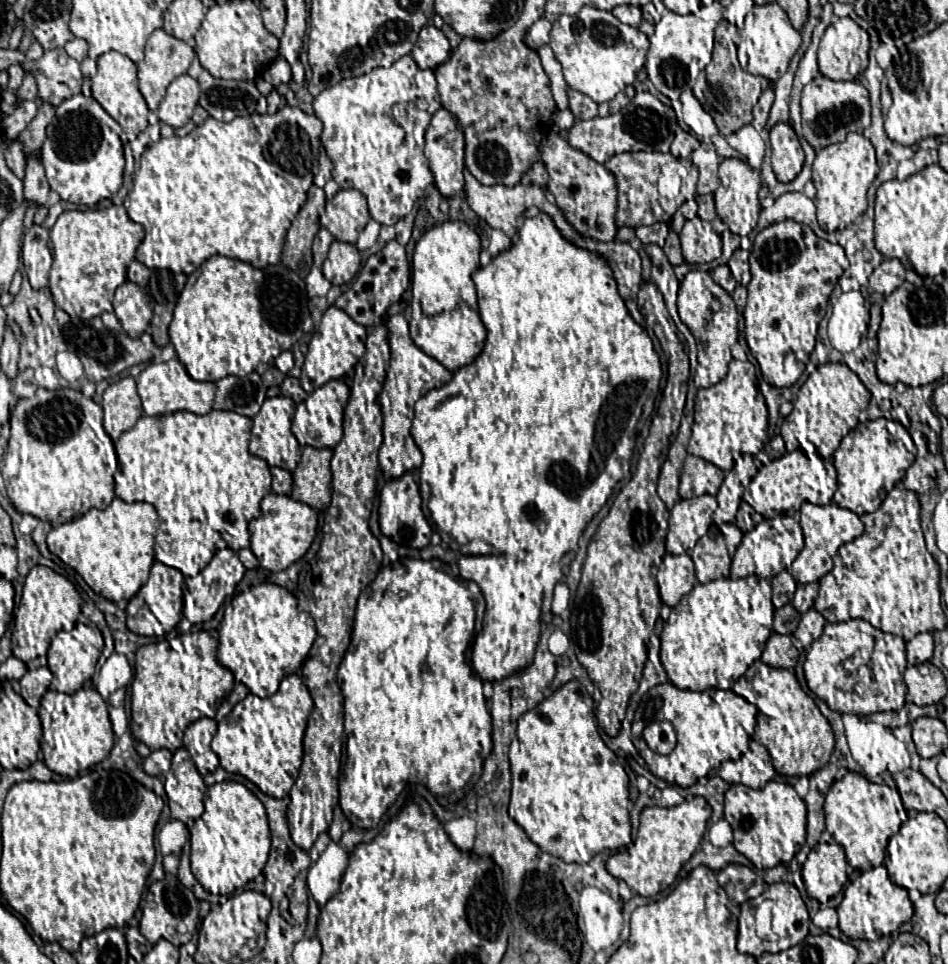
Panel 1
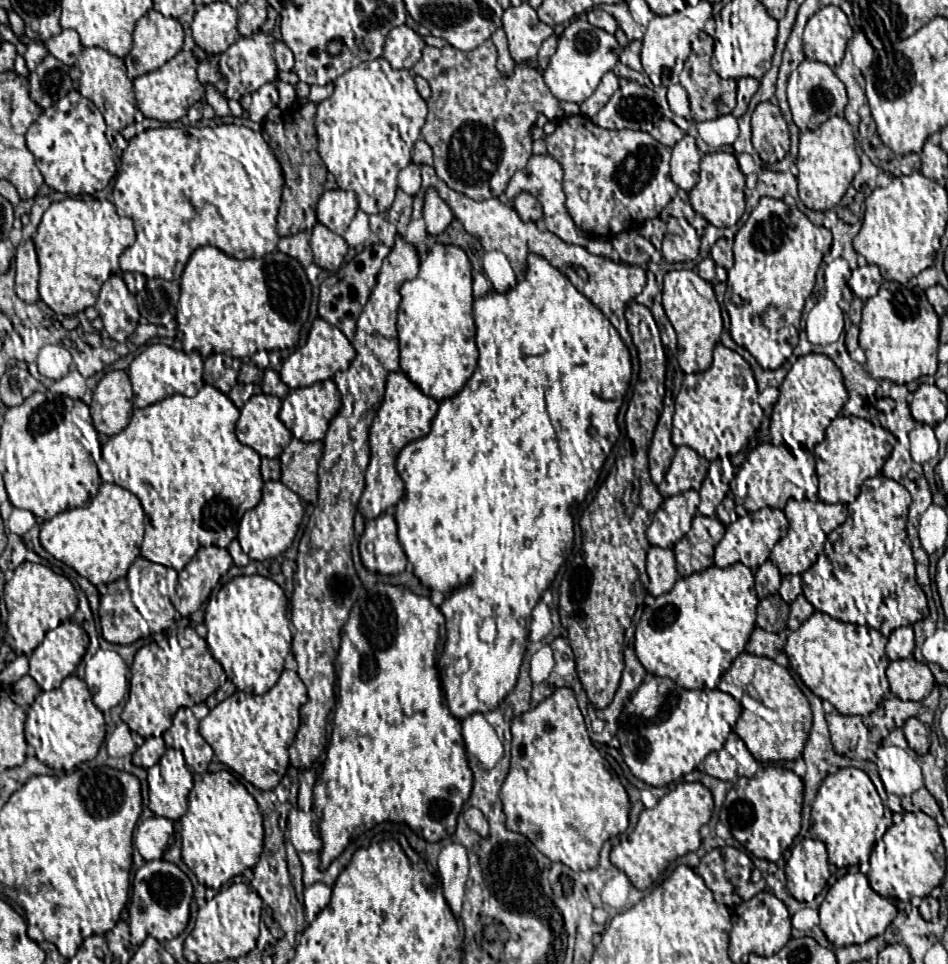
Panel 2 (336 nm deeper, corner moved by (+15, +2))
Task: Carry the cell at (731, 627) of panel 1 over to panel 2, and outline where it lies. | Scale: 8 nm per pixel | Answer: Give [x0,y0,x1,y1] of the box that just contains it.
[636,563,758,689]

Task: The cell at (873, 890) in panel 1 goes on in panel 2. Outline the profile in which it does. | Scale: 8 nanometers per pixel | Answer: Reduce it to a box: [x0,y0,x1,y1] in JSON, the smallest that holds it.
[820,873,896,947]

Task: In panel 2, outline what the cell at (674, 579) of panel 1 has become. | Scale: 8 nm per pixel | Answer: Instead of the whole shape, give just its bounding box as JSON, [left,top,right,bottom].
[646,547,678,597]

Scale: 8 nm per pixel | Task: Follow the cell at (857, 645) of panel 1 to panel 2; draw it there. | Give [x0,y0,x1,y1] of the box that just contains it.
[784,611,890,715]

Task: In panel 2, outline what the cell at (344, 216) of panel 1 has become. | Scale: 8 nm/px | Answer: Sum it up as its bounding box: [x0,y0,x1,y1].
[318,189,358,235]

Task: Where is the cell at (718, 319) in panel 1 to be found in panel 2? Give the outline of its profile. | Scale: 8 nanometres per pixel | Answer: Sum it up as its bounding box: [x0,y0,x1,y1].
[662,270,723,373]

